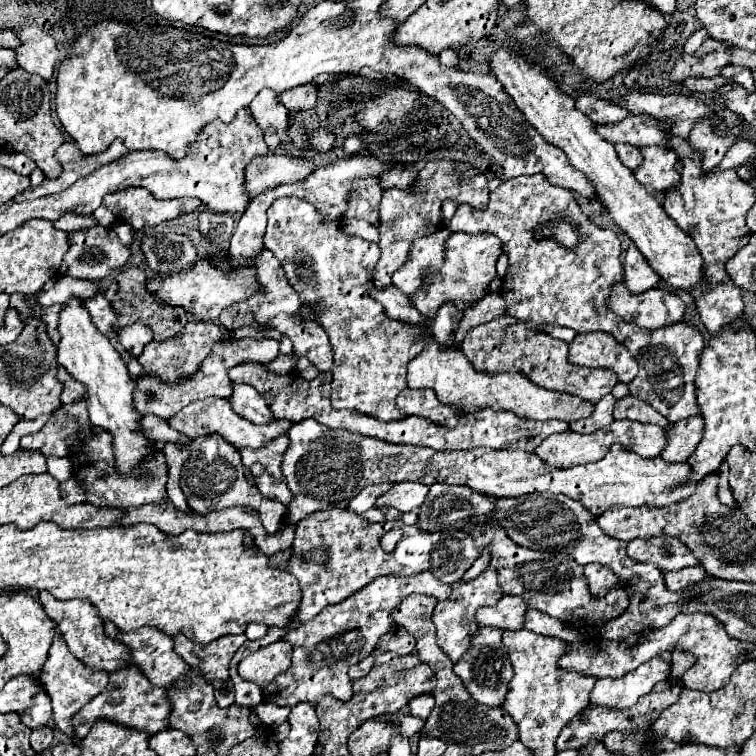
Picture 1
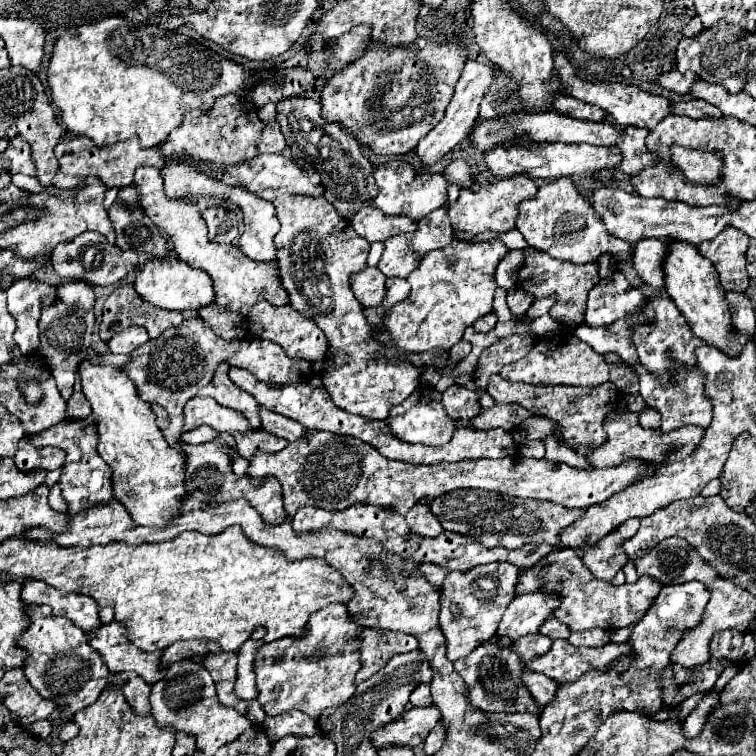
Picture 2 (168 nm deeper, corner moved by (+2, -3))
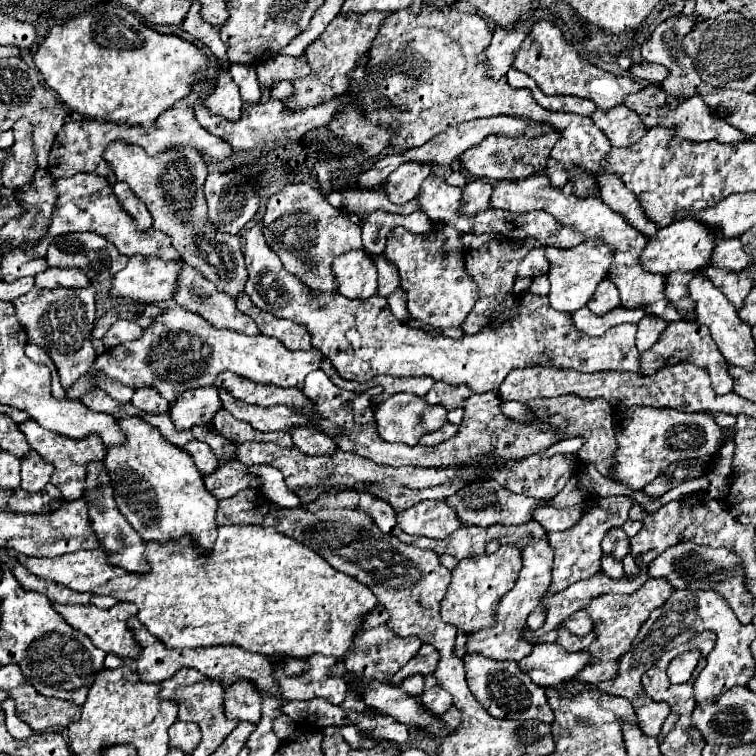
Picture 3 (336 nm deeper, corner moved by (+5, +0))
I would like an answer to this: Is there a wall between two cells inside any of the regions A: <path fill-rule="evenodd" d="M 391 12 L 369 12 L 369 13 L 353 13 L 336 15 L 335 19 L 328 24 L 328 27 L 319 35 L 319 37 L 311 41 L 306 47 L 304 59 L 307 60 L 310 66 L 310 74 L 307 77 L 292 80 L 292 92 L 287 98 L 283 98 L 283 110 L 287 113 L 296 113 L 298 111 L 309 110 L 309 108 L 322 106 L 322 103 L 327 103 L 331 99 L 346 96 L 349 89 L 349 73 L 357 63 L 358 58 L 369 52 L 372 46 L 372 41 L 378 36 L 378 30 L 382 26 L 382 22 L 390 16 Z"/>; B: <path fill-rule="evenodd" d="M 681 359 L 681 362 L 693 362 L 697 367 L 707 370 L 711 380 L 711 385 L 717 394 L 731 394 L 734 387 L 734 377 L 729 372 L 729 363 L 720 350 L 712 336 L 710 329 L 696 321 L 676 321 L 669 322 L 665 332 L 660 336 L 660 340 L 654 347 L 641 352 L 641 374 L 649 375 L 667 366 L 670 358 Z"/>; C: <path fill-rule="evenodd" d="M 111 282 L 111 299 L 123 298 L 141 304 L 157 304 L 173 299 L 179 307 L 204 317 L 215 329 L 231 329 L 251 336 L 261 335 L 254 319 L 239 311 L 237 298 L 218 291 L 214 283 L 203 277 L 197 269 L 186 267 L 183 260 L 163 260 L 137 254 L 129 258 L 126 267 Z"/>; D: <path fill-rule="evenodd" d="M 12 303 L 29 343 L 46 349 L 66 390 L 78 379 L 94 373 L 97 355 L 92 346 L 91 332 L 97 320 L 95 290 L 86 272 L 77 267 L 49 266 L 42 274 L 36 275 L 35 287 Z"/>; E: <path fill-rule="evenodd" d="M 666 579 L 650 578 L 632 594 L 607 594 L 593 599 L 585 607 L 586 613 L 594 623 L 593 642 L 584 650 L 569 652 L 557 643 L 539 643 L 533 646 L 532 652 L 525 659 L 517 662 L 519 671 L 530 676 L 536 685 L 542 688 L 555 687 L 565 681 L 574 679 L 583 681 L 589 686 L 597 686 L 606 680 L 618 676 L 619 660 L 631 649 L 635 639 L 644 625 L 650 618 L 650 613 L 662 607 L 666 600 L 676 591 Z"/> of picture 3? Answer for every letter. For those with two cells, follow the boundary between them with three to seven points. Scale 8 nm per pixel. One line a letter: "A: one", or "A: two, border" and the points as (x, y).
A: one
B: one
C: two, border (185, 267), (176, 275), (176, 288), (172, 294), (173, 298)
D: two, border (90, 285), (82, 287), (58, 286), (53, 288), (35, 286)
E: two, border (582, 650), (586, 653), (587, 657), (585, 664), (574, 676), (575, 678)

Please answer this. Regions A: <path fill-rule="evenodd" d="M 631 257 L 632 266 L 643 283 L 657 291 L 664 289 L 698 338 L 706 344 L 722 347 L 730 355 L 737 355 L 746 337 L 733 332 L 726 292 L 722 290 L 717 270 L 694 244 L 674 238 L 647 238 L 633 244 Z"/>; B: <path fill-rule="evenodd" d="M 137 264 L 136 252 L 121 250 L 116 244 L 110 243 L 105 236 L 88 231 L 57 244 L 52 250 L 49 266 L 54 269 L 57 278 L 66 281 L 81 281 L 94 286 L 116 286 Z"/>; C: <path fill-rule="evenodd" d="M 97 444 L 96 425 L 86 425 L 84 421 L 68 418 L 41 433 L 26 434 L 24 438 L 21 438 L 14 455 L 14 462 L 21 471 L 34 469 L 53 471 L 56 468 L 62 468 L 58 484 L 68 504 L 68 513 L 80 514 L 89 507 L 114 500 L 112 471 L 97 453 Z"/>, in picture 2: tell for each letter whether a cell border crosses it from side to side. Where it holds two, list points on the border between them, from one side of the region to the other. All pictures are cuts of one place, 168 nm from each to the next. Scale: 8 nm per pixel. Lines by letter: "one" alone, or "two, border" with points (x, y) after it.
A: two, border (665, 240), (665, 252), (661, 257), (660, 265), (664, 288)
B: one
C: two, border (26, 436), (37, 446), (52, 445), (60, 447), (65, 454), (62, 467)

